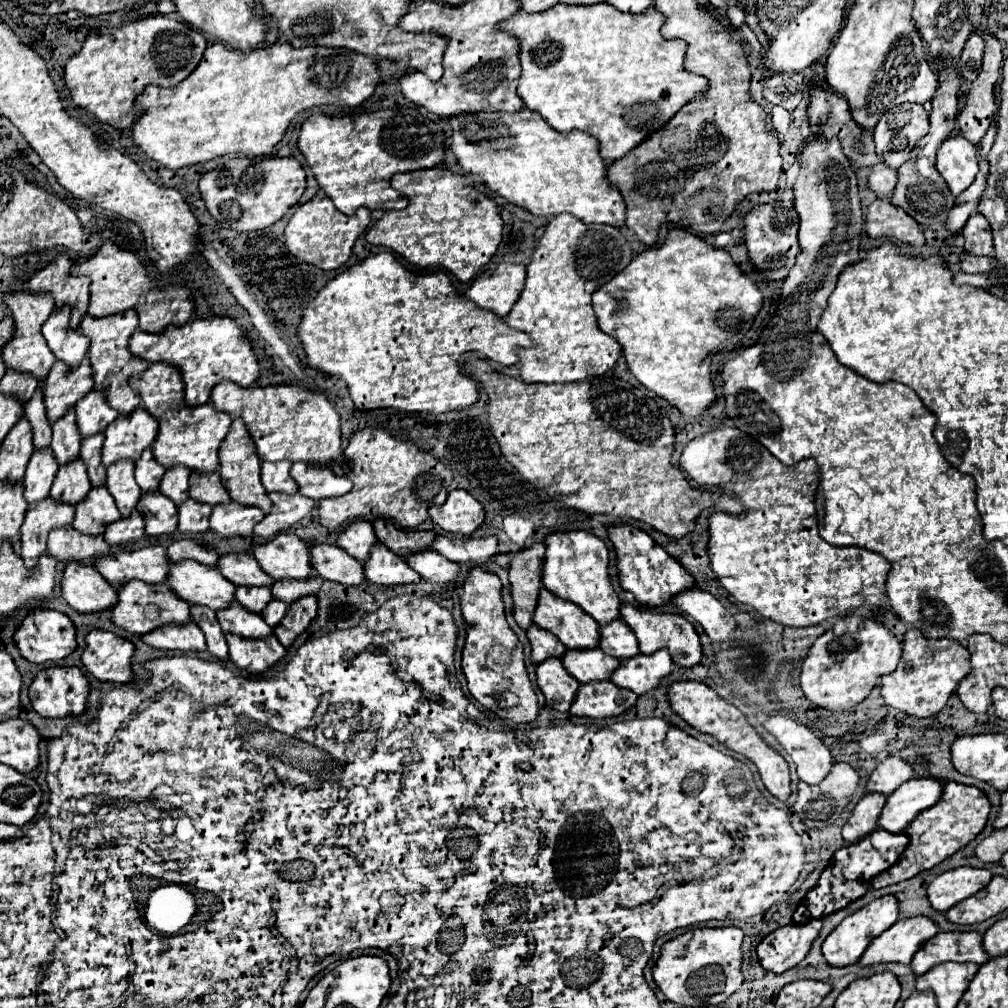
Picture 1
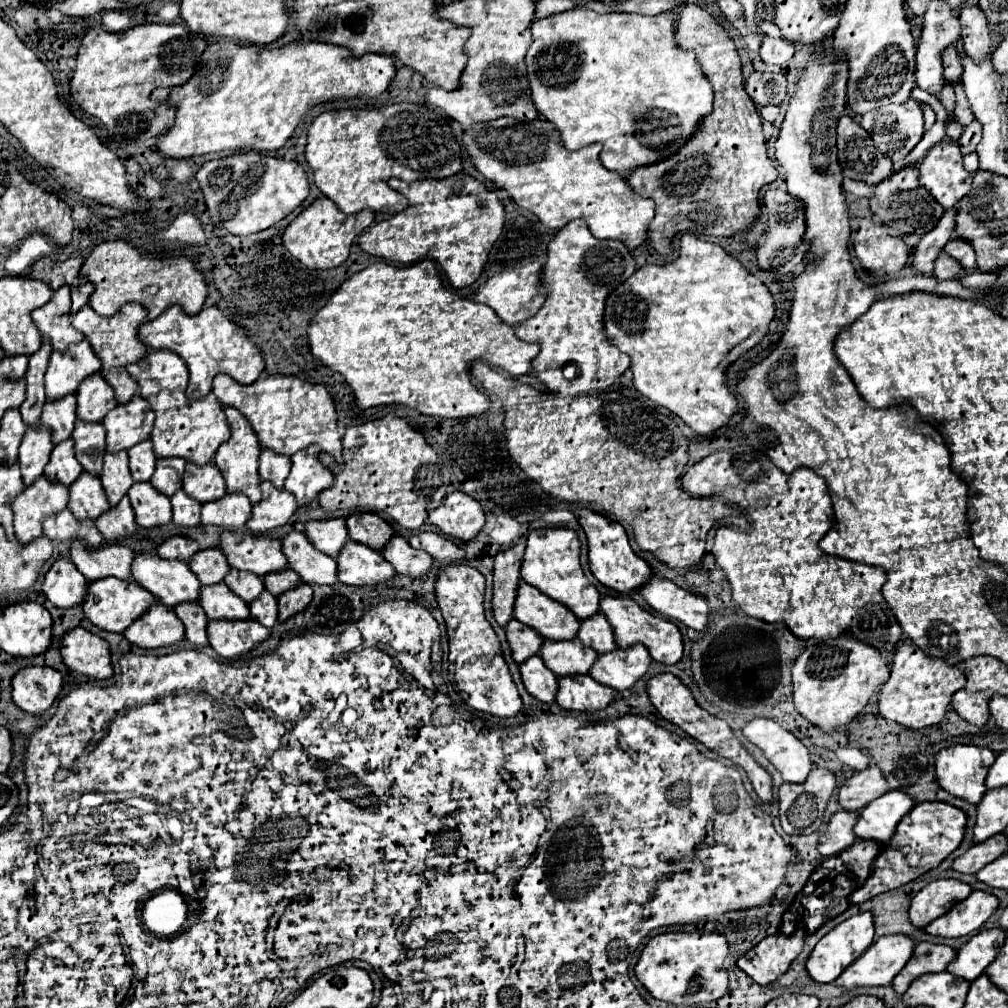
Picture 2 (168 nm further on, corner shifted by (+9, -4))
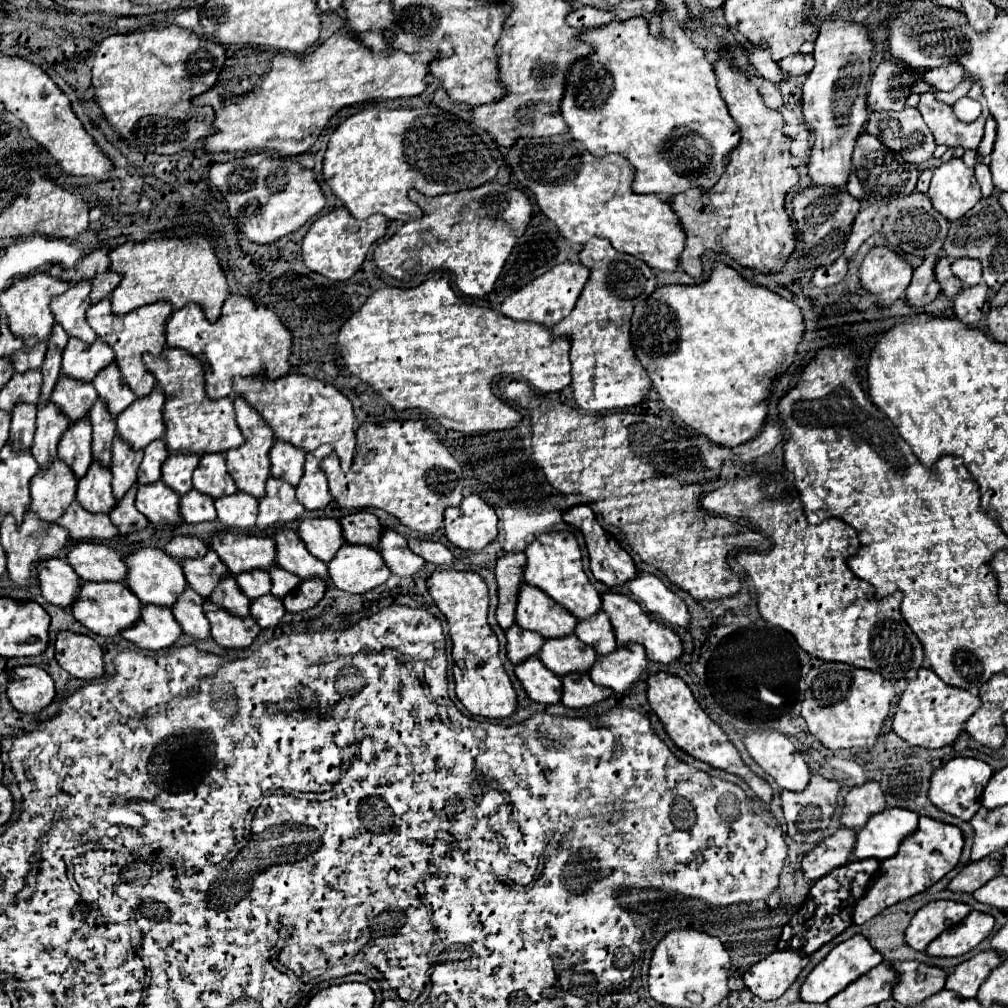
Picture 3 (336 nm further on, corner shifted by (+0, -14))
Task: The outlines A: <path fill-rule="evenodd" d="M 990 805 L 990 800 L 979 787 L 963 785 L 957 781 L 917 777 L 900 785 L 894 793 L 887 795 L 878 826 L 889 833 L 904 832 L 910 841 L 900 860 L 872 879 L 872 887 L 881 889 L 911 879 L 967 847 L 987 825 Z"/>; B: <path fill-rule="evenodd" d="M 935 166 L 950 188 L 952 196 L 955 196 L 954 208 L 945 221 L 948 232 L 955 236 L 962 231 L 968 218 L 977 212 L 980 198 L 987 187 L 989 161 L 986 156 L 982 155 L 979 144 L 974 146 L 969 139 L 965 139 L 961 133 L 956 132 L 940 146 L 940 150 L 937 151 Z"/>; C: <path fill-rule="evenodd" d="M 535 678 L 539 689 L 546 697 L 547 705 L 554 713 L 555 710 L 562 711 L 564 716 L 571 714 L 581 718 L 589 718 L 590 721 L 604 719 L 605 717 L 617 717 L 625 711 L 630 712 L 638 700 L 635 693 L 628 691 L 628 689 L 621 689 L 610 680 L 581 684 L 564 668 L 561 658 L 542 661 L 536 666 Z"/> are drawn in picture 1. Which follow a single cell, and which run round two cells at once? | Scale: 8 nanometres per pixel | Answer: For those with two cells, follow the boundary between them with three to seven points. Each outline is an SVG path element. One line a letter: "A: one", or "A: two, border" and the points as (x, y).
A: two, border (945, 782), (939, 801), (920, 812), (905, 827), (904, 831)
B: two, border (976, 146), (978, 171), (974, 180), (955, 196)
C: two, border (580, 683), (569, 706), (568, 713)

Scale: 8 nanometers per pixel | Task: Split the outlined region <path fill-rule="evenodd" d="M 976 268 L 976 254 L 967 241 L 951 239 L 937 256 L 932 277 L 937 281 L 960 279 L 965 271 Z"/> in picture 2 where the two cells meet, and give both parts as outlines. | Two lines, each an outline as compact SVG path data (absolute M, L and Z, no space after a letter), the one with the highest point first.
M951 239L943 247L943 252L946 252L953 260L957 261L963 272L977 269L975 250L967 241Z
M941 252L935 261L932 277L935 277L939 282L948 281L960 279L963 273L964 272L961 266L957 264L957 261L953 260L946 252Z

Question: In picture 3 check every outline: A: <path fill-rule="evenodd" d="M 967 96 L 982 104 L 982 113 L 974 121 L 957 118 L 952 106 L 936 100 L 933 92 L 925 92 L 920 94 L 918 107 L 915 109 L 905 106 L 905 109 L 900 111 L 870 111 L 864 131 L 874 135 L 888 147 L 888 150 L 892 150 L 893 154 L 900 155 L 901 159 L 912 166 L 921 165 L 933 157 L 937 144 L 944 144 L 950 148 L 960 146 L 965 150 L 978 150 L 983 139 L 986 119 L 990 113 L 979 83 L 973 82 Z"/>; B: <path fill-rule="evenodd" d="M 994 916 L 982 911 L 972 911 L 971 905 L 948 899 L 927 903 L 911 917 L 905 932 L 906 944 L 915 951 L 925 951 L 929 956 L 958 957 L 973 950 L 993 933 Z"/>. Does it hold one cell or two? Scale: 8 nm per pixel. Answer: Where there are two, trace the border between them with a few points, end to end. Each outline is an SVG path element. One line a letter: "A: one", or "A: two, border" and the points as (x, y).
A: two, border (917, 108), (927, 126), (936, 144)
B: two, border (971, 910), (963, 919), (938, 935), (925, 950)

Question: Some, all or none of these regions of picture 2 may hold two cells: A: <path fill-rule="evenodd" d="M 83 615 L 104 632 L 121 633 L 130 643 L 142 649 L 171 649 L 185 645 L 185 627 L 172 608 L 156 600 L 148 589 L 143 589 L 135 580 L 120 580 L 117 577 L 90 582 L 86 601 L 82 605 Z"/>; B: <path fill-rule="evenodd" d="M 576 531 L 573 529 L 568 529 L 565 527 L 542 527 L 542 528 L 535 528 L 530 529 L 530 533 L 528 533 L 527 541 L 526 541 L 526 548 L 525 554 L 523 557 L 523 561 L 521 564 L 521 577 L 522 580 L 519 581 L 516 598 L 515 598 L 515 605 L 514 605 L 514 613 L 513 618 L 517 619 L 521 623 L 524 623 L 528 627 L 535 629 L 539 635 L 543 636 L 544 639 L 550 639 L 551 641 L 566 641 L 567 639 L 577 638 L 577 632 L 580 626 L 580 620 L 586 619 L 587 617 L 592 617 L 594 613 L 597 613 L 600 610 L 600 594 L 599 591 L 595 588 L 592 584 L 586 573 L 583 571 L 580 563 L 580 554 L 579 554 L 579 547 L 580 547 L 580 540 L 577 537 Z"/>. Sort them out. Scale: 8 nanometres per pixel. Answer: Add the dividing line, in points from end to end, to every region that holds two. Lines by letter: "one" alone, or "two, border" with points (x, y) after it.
A: two, border (156, 602), (138, 618), (121, 633)
B: two, border (522, 580), (562, 602), (580, 619)

